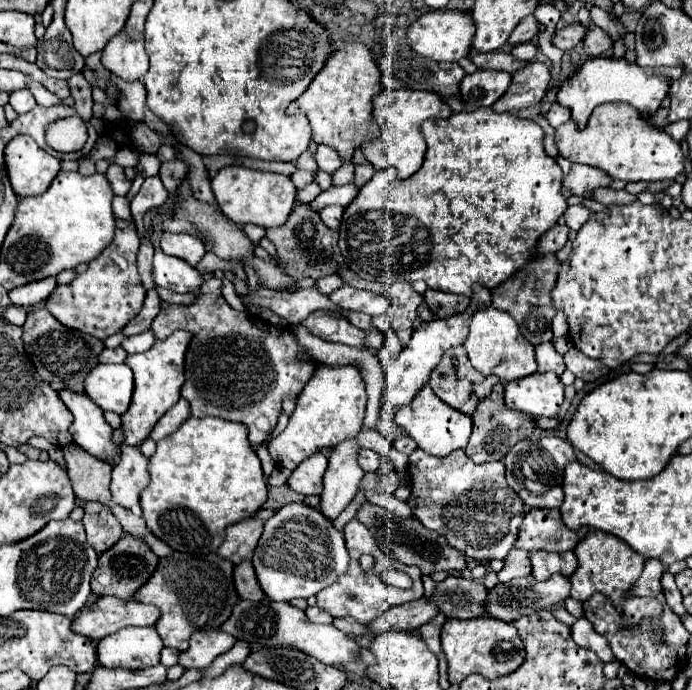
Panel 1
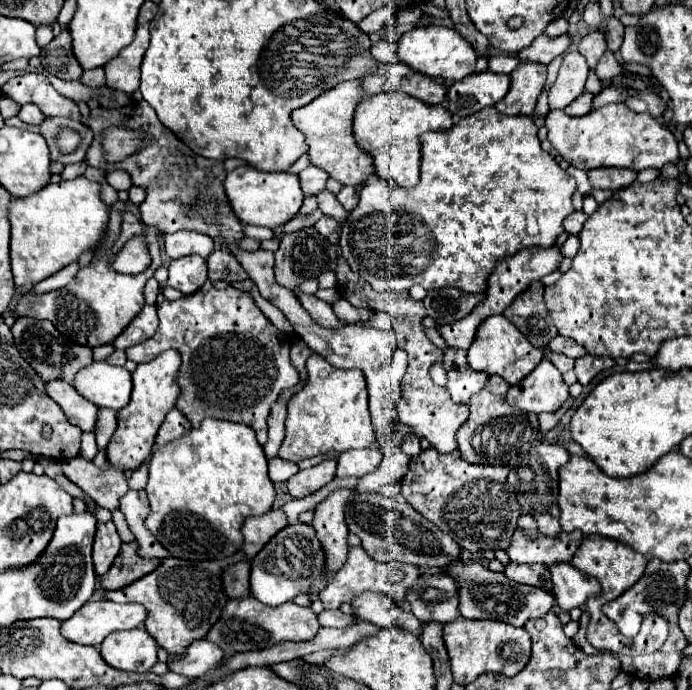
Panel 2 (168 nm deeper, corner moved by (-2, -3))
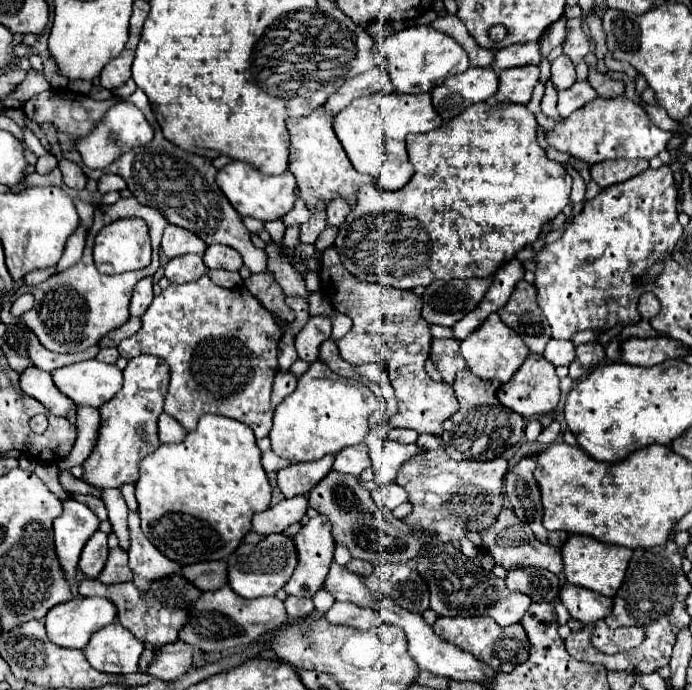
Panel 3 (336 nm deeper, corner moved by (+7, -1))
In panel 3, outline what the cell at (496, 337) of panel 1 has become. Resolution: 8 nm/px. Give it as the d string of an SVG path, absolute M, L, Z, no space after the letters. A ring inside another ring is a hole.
M490 314L470 336L466 336L466 340L460 344L460 352L468 364L468 368L486 380L500 380L500 382L508 382L512 378L512 374L524 364L526 356L528 356L528 348L522 342L522 338L512 332L512 328L508 328L506 324L502 324L502 320L498 318L498 314Z

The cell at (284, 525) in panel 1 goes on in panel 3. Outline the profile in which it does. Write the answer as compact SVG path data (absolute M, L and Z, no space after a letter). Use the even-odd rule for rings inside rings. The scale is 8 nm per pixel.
M270 534L260 540L256 546L240 544L228 562L228 584L230 588L244 598L274 596L290 580L294 568L298 566L298 552L294 540L286 534Z

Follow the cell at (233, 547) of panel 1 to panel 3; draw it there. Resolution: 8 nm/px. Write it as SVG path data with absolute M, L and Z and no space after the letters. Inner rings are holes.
M294 496L290 500L282 500L276 506L270 506L264 512L252 516L252 532L260 536L268 536L274 532L284 532L290 524L300 522L306 514L308 500L304 496Z

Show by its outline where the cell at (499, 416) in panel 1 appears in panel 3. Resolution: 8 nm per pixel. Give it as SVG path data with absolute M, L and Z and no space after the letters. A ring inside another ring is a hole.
M470 370L458 372L454 390L460 402L460 410L446 420L442 444L450 458L454 460L496 460L510 446L518 444L524 434L526 418L502 406L496 398L498 380L482 380L474 376Z

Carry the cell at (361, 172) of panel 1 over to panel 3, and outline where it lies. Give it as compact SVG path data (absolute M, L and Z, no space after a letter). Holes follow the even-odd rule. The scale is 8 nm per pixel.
M334 198L330 200L328 208L326 208L326 216L328 216L328 224L332 226L340 226L346 218L346 214L350 212L350 204L346 204L344 198Z

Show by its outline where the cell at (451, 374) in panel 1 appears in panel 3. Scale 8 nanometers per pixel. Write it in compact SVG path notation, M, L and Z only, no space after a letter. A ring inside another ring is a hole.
M446 338L446 340L432 340L430 358L434 360L438 372L442 374L442 380L446 384L454 384L454 376L466 368L466 362L460 354L460 342Z

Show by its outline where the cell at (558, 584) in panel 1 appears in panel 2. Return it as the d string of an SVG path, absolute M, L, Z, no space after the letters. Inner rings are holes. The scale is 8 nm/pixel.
M455 560L455 562L449 562L449 566L445 566L443 572L457 582L459 614L469 620L499 620L511 626L525 626L527 620L541 618L555 604L555 598L551 592L545 592L535 586L525 586L525 584L519 586L517 582L509 580L505 574L491 572L489 568L477 562L467 564L463 560Z

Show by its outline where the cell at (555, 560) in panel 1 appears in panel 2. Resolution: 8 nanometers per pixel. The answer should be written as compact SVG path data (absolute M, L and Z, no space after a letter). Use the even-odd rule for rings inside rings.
M571 564L567 566L549 566L553 582L555 582L555 600L561 606L561 610L573 610L585 606L585 602L593 596L601 594L601 586L597 580L587 578L579 570L575 570Z

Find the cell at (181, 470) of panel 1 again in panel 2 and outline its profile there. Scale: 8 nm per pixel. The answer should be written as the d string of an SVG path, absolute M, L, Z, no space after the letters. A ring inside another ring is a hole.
M205 418L201 426L189 430L187 436L155 448L149 460L149 482L145 492L151 504L151 514L147 516L145 526L171 556L187 560L223 560L233 556L243 544L243 522L249 516L269 512L275 500L273 482L267 474L267 456L257 442L253 428L217 418Z

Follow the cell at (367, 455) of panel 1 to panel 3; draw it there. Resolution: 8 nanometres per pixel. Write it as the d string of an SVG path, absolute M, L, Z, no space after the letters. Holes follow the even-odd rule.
M358 444L358 446L348 446L342 452L338 452L332 468L342 474L360 476L368 466L370 466L368 448L364 444Z

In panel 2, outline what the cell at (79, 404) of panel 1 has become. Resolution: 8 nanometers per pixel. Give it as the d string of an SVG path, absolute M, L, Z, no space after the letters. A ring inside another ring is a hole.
M55 378L45 384L45 392L61 406L63 414L67 420L75 426L79 426L83 432L93 432L95 430L95 420L97 420L97 406L85 400L71 384Z

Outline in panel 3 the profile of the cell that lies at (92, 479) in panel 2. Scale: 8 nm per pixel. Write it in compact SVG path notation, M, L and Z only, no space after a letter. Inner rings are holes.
M106 488L102 490L102 502L106 504L108 510L108 520L114 528L114 532L118 534L120 546L124 550L128 550L128 526L126 526L126 518L128 518L128 506L124 502L124 496L118 488Z

